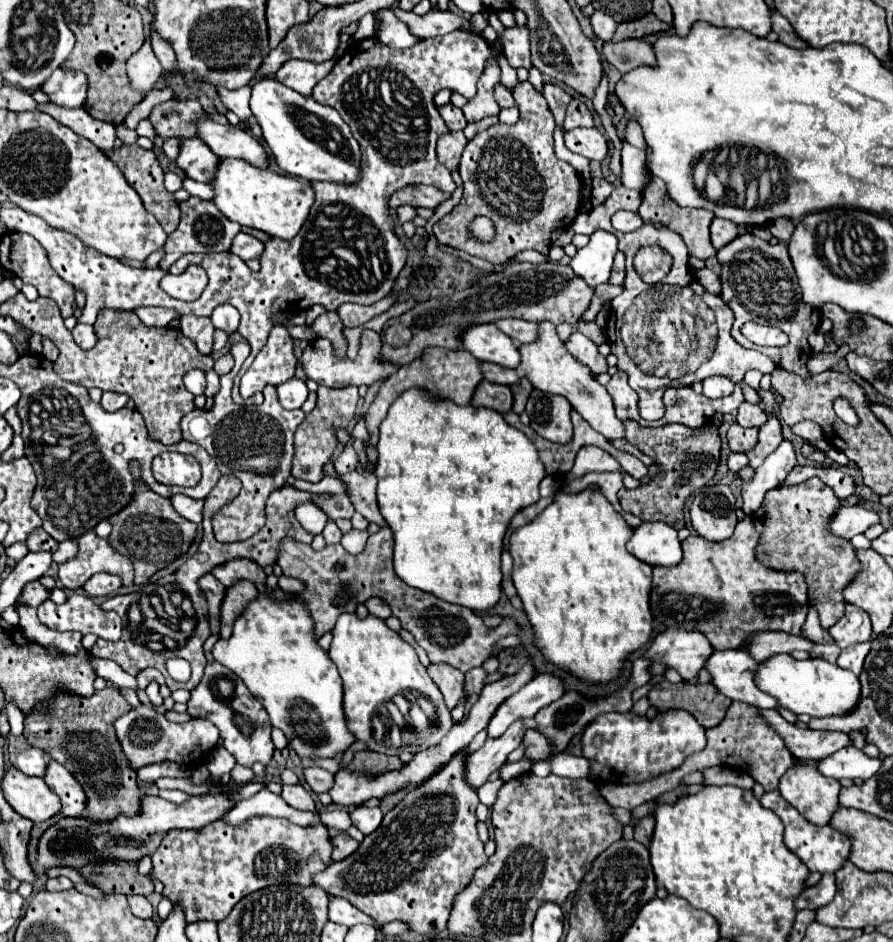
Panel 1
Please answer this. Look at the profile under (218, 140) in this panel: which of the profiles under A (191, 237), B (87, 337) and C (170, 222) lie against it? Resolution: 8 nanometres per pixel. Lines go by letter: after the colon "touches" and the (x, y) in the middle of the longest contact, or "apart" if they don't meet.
A: apart
B: apart
C: apart

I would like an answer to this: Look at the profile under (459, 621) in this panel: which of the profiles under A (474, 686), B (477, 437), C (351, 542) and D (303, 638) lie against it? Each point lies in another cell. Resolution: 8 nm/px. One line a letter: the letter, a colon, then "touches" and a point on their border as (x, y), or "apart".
A: touches (472, 668)
B: touches (419, 588)
C: touches (350, 552)
D: touches (310, 615)

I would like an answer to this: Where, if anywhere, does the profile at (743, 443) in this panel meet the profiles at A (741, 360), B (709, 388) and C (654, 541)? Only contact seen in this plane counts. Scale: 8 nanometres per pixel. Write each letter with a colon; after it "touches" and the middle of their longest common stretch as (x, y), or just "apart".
A: apart
B: apart
C: apart

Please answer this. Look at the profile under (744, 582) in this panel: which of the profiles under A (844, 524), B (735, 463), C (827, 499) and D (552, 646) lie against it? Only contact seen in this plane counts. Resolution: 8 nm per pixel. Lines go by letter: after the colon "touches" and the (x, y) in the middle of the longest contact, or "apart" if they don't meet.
A: apart
B: apart
C: touches (776, 569)
D: touches (649, 596)

